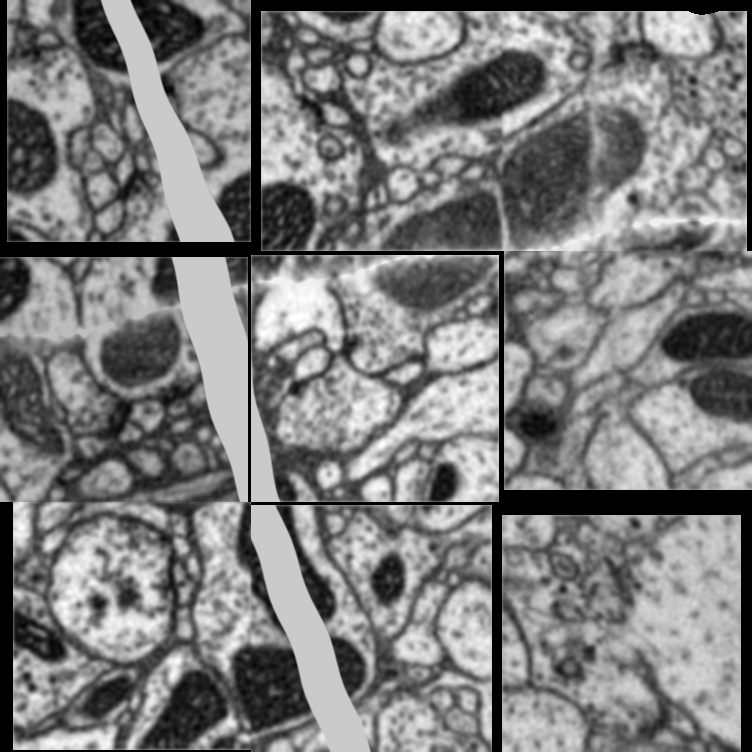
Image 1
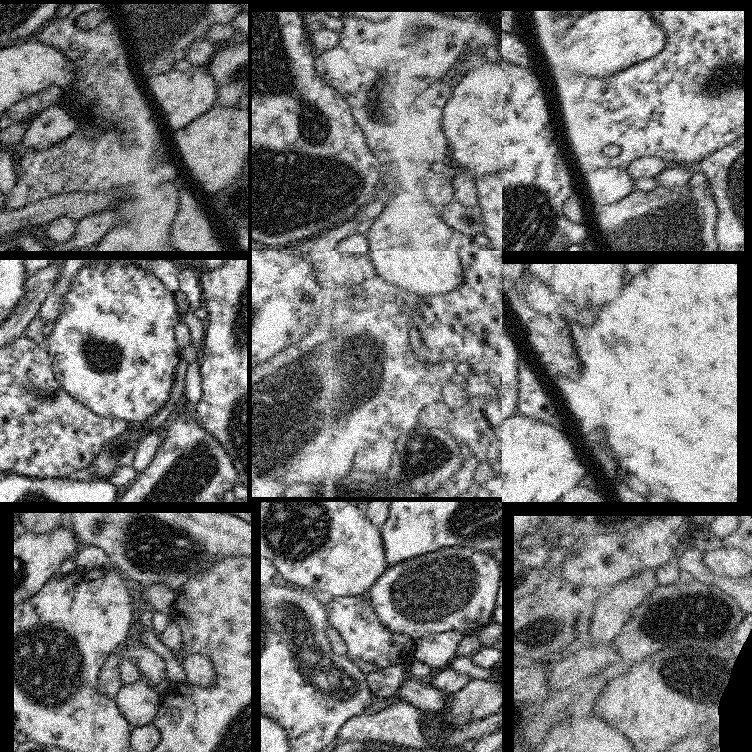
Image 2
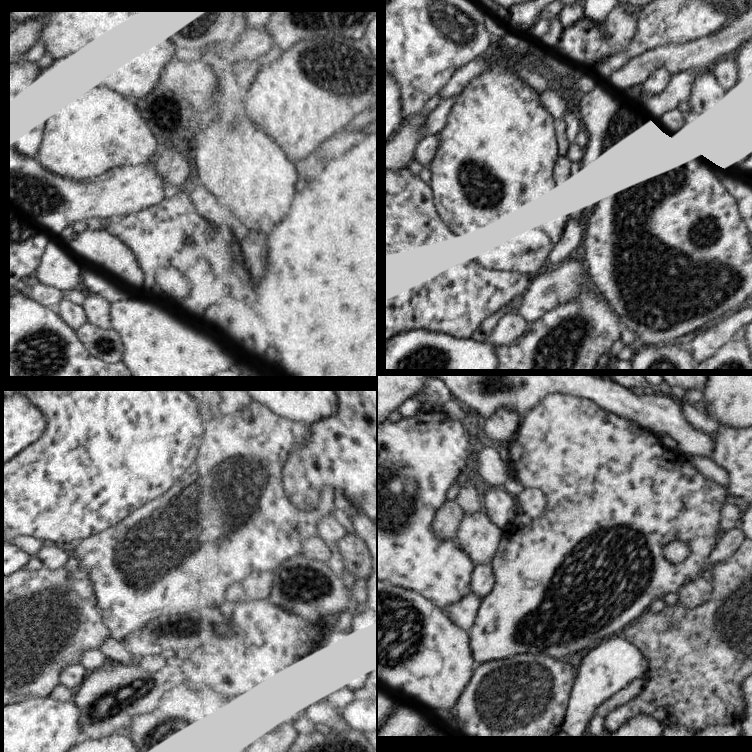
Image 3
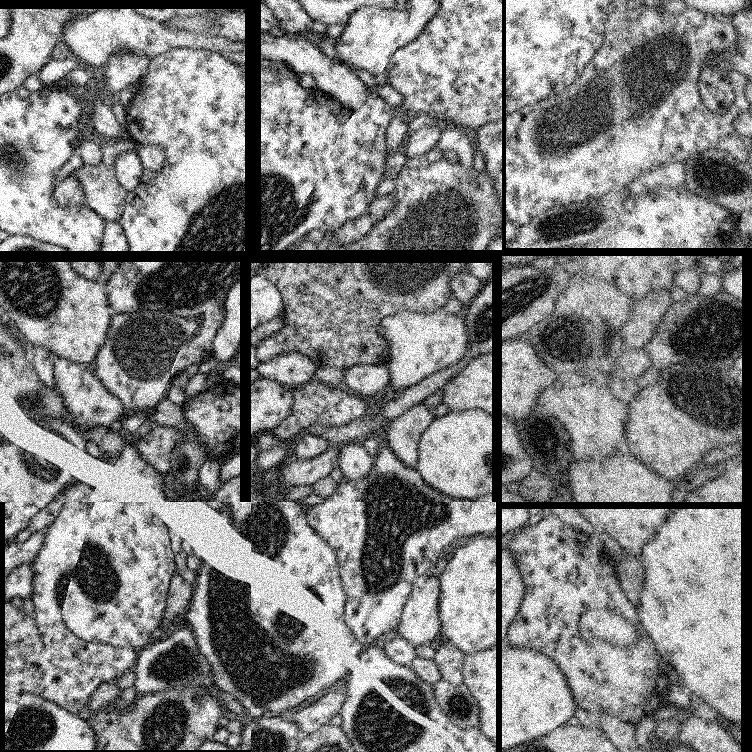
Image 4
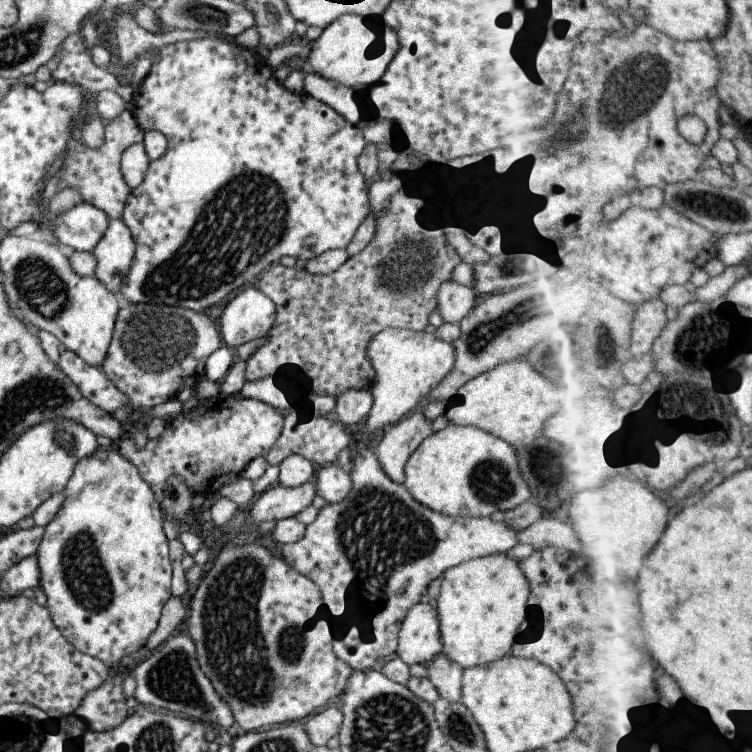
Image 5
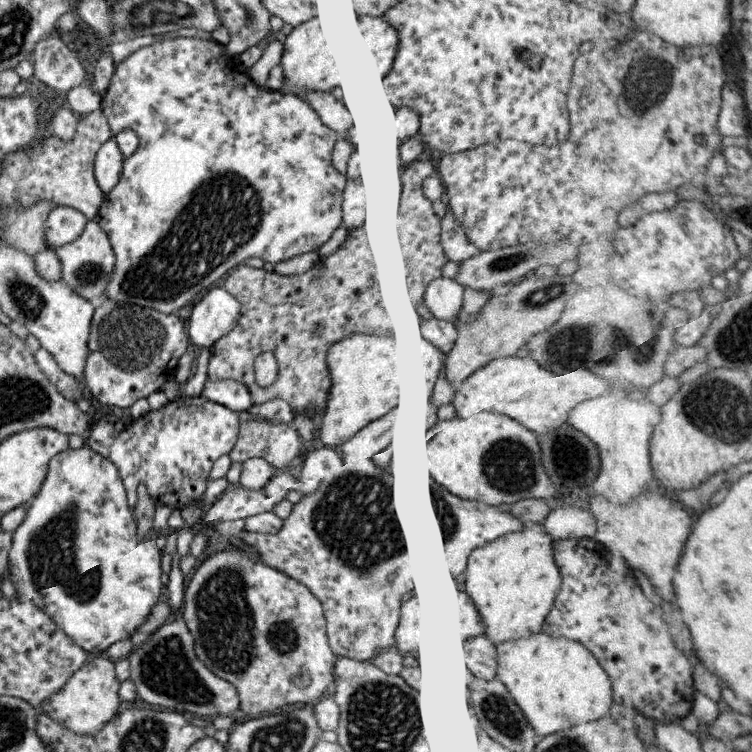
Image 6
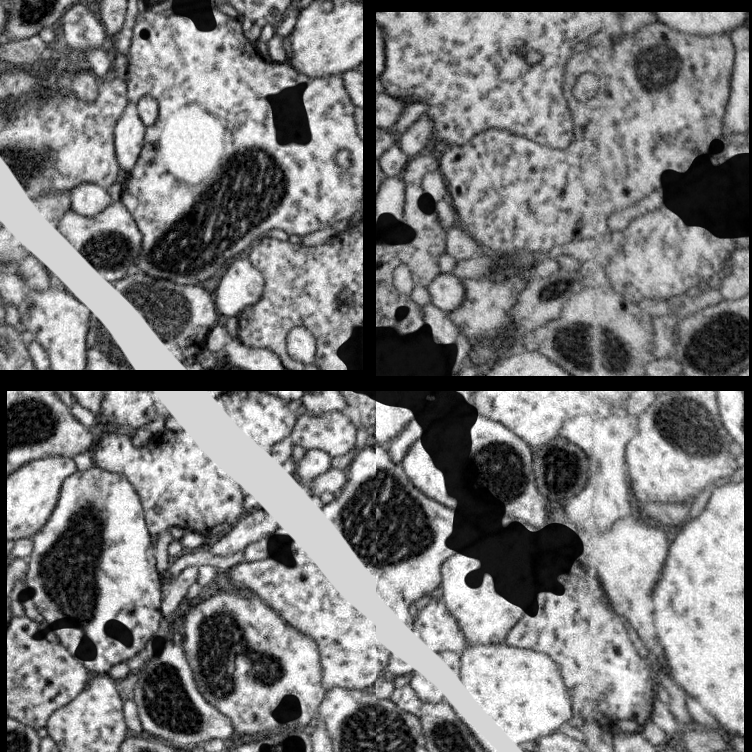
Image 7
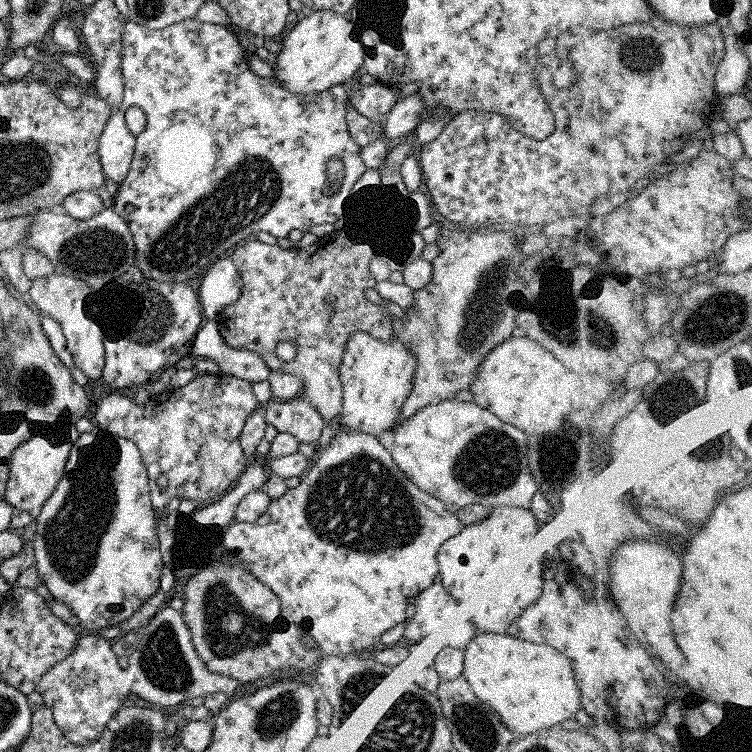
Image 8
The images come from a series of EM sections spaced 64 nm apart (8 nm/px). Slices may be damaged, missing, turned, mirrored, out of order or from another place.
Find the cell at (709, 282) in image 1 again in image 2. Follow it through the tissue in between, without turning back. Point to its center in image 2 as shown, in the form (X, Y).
(727, 562)

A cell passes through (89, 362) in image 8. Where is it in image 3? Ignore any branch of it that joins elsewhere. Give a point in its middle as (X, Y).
(409, 649)

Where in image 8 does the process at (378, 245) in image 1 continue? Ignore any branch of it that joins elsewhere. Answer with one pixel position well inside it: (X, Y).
(315, 296)

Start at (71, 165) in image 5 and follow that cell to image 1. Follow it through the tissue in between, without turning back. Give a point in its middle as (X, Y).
(100, 187)

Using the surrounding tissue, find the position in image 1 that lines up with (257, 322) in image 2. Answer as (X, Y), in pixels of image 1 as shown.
(527, 81)

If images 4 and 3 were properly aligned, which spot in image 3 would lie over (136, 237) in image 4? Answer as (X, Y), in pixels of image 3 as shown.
(502, 580)

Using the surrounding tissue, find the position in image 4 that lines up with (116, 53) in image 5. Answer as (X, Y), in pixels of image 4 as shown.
(105, 65)

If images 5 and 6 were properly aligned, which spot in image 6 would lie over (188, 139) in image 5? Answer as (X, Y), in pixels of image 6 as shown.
(164, 140)

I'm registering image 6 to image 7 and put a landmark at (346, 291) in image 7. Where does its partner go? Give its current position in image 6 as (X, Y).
(315, 319)

